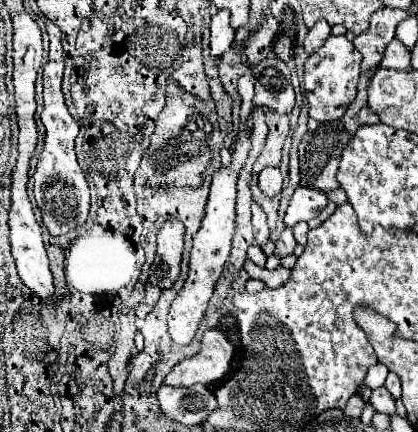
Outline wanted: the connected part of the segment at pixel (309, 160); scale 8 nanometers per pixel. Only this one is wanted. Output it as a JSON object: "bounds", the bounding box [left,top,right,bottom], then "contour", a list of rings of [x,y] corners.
{"bounds":[298,122,350,190],"contour":[[[324,122],[314,132],[308,132],[298,148],[300,154],[300,186],[316,190],[340,188],[336,170],[340,166],[340,154],[344,144],[350,142],[338,122]]]}

